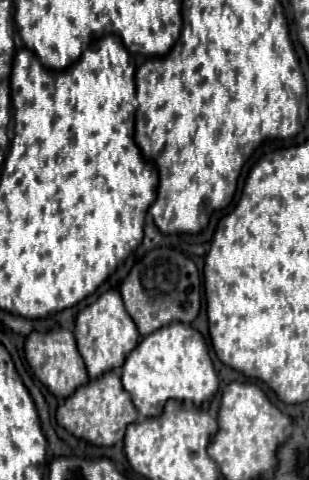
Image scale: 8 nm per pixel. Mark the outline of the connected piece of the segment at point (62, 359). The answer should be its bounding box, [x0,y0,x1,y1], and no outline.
[24,328,88,398]

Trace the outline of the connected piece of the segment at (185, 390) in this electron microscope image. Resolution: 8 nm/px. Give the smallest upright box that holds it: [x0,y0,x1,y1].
[122,322,218,416]

